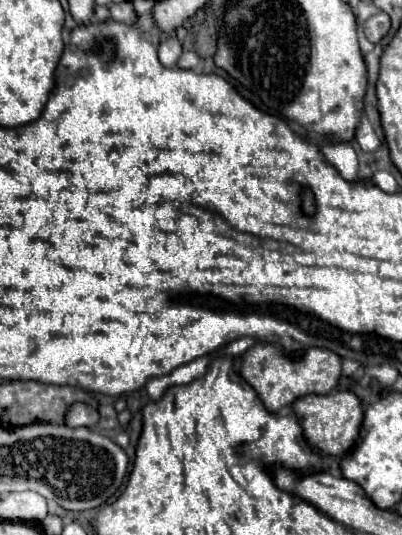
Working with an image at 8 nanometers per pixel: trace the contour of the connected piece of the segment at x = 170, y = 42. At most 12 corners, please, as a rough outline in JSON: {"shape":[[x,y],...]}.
{"shape":[[167,36],[159,44],[159,60],[167,68],[175,68],[181,42]]}

